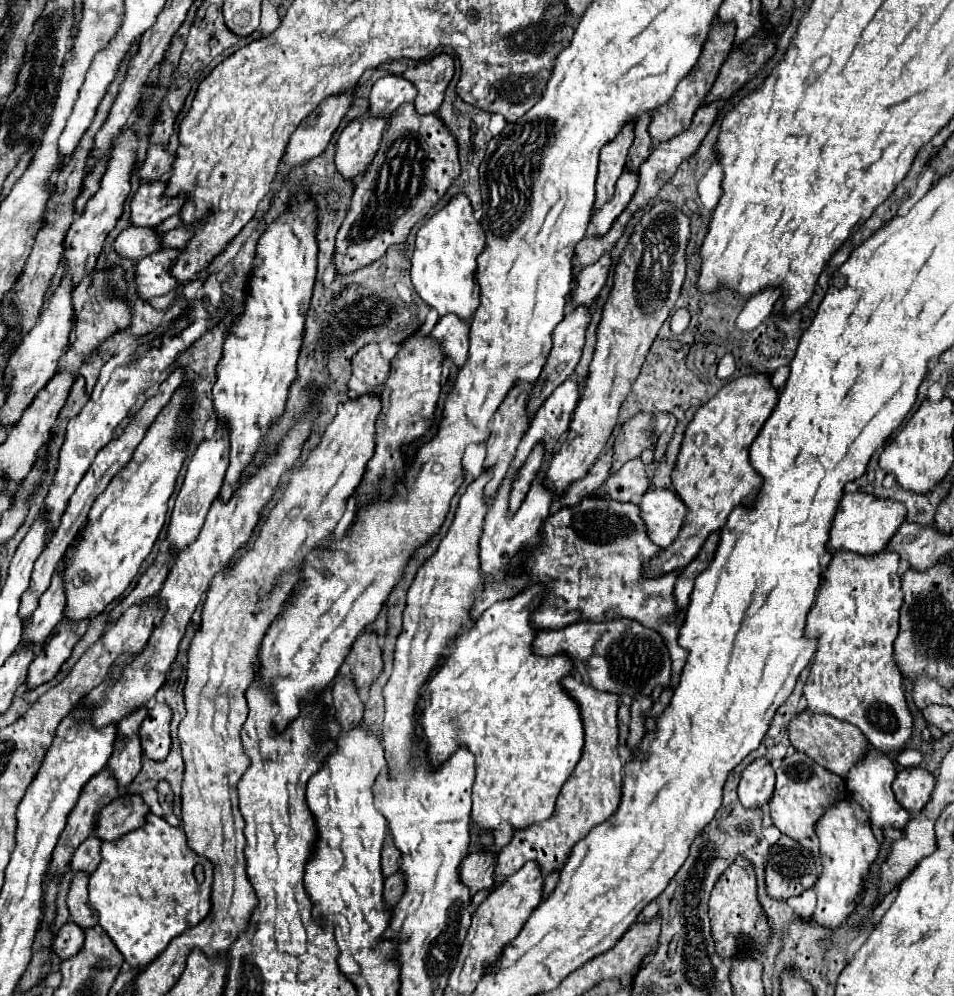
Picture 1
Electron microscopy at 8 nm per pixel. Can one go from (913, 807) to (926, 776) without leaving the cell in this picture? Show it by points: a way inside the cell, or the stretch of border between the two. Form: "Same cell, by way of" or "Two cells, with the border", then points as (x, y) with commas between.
Same cell, by way of (911, 805), (915, 785)

